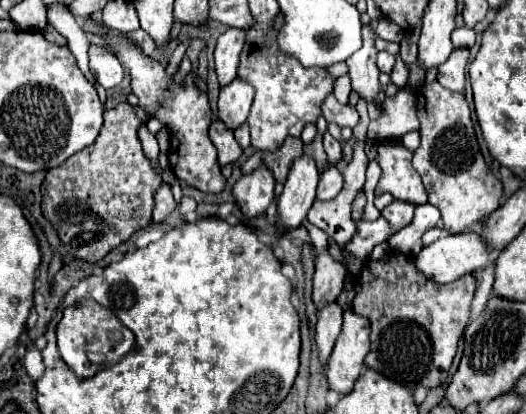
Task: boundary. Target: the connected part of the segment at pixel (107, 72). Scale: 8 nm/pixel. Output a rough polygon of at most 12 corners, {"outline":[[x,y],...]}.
{"outline":[[91,45],[89,67],[105,89],[119,85],[125,69],[109,49]]}

